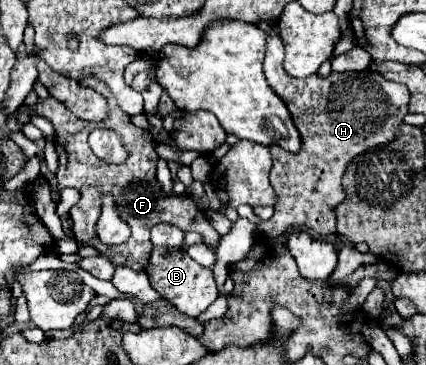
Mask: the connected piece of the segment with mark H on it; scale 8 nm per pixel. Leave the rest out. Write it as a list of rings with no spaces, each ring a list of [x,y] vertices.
[[[275,31],[267,33],[263,73],[269,87],[287,105],[299,135],[303,135],[303,145],[297,153],[271,147],[271,187],[277,195],[275,215],[257,223],[257,227],[259,231],[263,229],[267,237],[279,237],[289,231],[291,225],[307,225],[319,235],[333,235],[335,205],[339,205],[345,195],[341,187],[345,167],[355,155],[369,147],[385,145],[395,137],[395,129],[407,115],[407,87],[387,81],[369,69],[363,73],[331,73],[325,79],[319,75],[307,79],[287,77],[283,71],[283,43]]]

